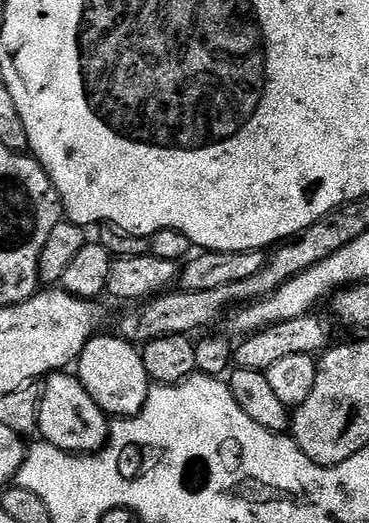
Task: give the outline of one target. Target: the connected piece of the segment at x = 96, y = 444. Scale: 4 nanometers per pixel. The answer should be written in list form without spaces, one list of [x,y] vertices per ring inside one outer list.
[[[55,371],[54,374],[46,376],[41,389],[37,434],[45,442],[75,453],[97,453],[106,446],[110,438],[111,420],[100,409],[100,405],[96,405],[88,389],[84,389],[77,374]]]

